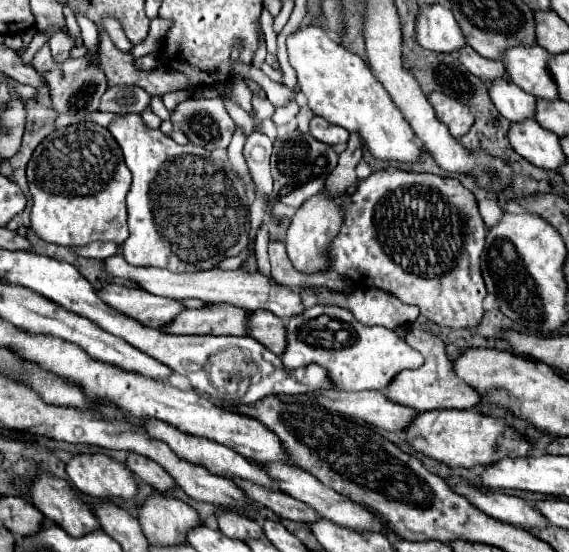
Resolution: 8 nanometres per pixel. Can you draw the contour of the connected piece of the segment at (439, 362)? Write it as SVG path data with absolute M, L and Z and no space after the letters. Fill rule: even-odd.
M410 329L404 339L412 349L416 349L424 355L424 365L414 371L402 371L398 375L398 379L394 379L386 387L386 391L384 391L386 397L394 399L400 405L412 407L420 413L434 411L434 409L460 409L462 411L462 409L476 409L480 405L480 393L474 387L470 387L466 381L456 377L452 361L448 359L446 345L442 343L442 339L438 339L436 335L422 331L422 329Z

